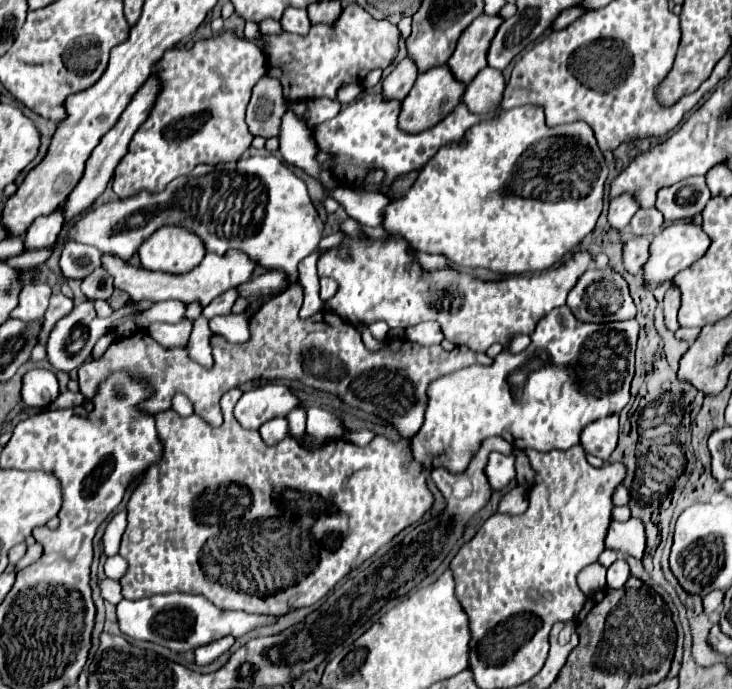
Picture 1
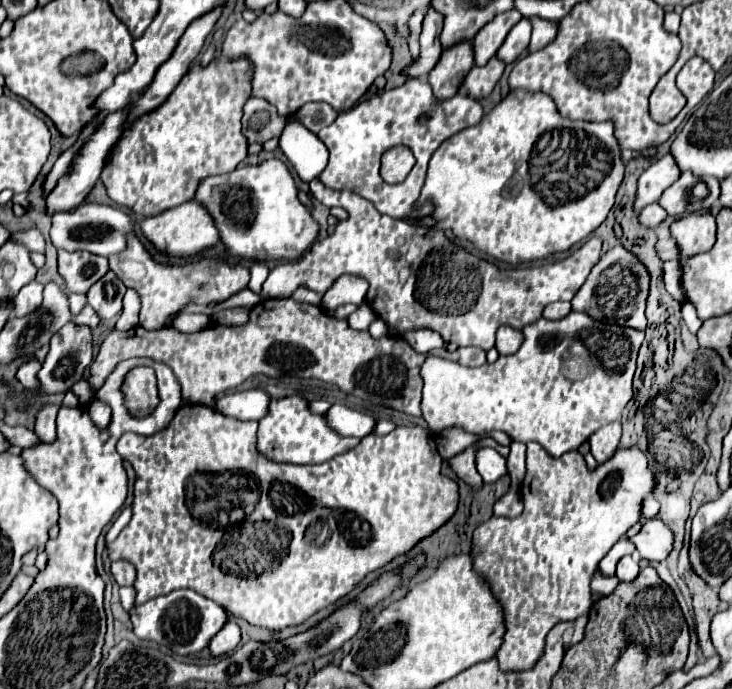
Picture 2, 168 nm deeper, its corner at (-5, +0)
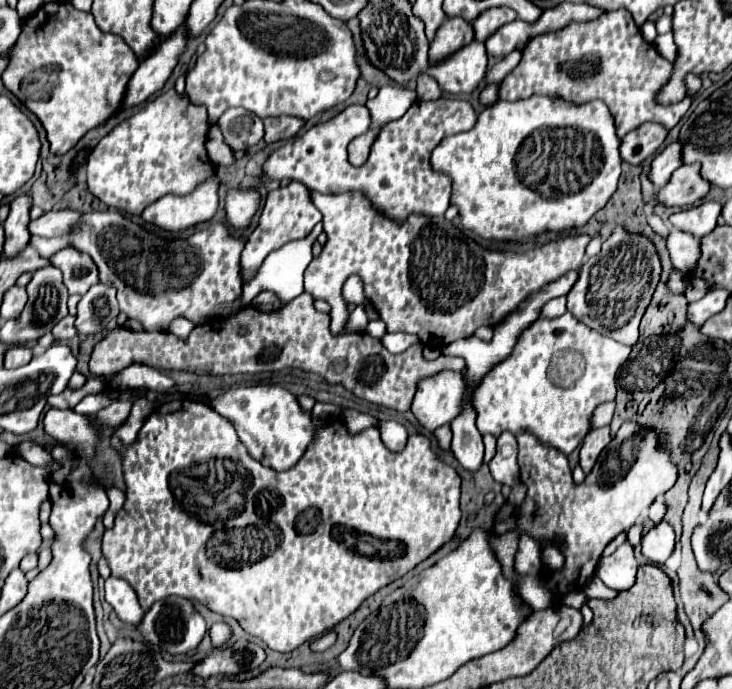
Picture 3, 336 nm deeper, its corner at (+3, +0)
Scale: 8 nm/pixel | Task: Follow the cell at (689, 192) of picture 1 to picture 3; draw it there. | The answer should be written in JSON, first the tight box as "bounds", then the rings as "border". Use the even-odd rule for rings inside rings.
{"bounds":[657,164,709,206],"border":[[[683,164],[671,176],[671,182],[657,192],[657,202],[663,206],[691,206],[709,194],[709,182],[699,176],[699,166]]]}

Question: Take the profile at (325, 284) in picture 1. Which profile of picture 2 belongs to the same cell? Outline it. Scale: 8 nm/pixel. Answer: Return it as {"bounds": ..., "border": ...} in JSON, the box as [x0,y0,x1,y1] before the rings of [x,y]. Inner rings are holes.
{"bounds":[321,274,369,310],"border":[[[345,274],[341,278],[337,278],[335,286],[329,288],[325,294],[323,294],[323,302],[321,306],[325,310],[335,310],[337,306],[341,304],[357,304],[361,306],[365,302],[365,294],[367,294],[367,288],[369,288],[369,282],[361,276],[351,276],[351,274]]]}

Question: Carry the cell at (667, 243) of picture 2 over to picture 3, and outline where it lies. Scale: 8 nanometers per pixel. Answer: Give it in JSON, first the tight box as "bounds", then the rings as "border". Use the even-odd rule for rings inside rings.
{"bounds":[667,228,701,272],"border":[[[675,228],[671,230],[671,234],[667,238],[667,250],[669,250],[673,266],[681,272],[691,272],[701,254],[699,240],[693,238],[691,234],[675,230]]]}

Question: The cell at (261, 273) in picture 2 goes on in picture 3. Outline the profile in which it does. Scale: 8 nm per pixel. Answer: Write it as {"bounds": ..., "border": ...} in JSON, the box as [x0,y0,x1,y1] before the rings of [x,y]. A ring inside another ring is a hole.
{"bounds":[241,182,321,282],"border":[[[291,182],[285,188],[269,192],[267,200],[265,200],[265,208],[259,216],[259,222],[257,222],[255,230],[249,234],[245,248],[243,248],[243,254],[241,254],[241,278],[243,278],[243,282],[249,282],[251,278],[255,278],[257,270],[261,268],[261,262],[273,250],[281,248],[289,240],[305,238],[319,220],[321,220],[321,212],[313,206],[313,202],[309,198],[309,188],[305,184]]]}

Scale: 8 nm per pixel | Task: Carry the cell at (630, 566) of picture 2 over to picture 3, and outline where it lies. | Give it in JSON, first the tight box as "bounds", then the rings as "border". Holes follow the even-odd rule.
{"bounds":[595,542,637,590],"border":[[[623,542],[611,556],[601,558],[595,570],[595,574],[609,588],[615,588],[615,590],[631,588],[635,582],[635,572],[637,572],[637,560],[629,542]]]}

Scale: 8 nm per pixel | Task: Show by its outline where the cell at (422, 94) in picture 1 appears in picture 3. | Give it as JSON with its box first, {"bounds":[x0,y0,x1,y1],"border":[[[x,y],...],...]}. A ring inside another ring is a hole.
{"bounds":[429,18,473,62],"border":[[[447,18],[429,48],[429,62],[441,62],[441,58],[449,58],[469,42],[473,42],[473,26],[463,18]]]}

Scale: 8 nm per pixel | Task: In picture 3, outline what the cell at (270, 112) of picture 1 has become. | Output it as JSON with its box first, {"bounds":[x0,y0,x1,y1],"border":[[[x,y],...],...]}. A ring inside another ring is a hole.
{"bounds":[217,108,263,150],"border":[[[233,108],[227,110],[219,120],[217,120],[225,142],[233,148],[233,150],[243,150],[243,148],[251,148],[257,142],[263,140],[263,120],[257,118],[257,114],[249,112],[249,110],[241,110],[241,108]]]}

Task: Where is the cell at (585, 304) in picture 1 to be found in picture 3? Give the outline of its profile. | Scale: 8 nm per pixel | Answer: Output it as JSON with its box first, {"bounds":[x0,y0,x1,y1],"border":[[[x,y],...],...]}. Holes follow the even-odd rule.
{"bounds":[567,228,661,346],"border":[[[615,228],[603,242],[601,252],[591,256],[579,270],[579,278],[573,284],[573,290],[567,294],[567,310],[589,328],[633,346],[639,338],[639,320],[651,302],[659,274],[661,264],[655,246],[639,234],[629,234],[623,228]]]}

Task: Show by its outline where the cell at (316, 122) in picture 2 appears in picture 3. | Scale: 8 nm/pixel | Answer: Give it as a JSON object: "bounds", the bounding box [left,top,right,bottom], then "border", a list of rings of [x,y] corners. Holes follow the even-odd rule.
{"bounds":[263,116,305,144],"border":[[[277,116],[277,118],[265,118],[265,136],[263,140],[267,144],[289,140],[303,130],[305,120],[303,118],[289,118],[289,116]]]}

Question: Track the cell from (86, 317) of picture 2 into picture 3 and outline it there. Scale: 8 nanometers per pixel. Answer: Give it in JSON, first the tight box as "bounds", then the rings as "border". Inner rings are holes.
{"bounds":[53,316,77,340],"border":[[[65,316],[55,328],[53,328],[53,336],[57,340],[73,340],[77,336],[77,330],[73,326],[75,322],[75,316]]]}

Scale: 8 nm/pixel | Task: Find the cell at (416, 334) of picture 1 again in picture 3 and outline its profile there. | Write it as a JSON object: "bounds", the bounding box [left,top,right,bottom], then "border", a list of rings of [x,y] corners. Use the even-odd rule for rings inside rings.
{"bounds":[381,334,421,354],"border":[[[385,334],[381,338],[383,346],[391,352],[391,354],[401,354],[403,350],[407,350],[409,346],[415,346],[415,344],[421,344],[417,342],[417,338],[413,338],[413,334]]]}

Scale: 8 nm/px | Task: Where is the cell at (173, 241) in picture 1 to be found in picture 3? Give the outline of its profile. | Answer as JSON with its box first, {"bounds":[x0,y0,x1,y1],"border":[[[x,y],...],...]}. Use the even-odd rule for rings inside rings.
{"bounds":[141,176,219,234],"border":[[[217,176],[207,178],[191,194],[185,196],[167,194],[165,198],[153,202],[153,206],[143,210],[141,218],[173,234],[189,230],[201,222],[209,222],[215,216],[217,188],[219,188],[219,178]]]}

